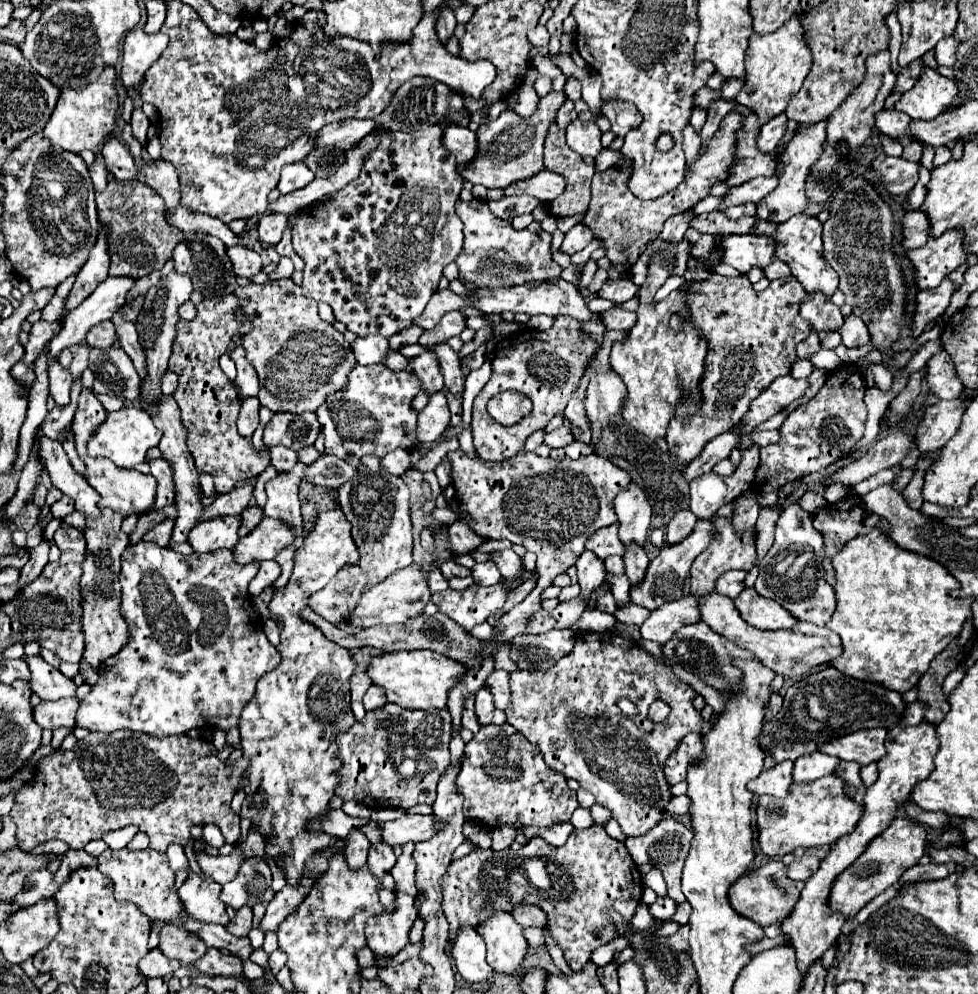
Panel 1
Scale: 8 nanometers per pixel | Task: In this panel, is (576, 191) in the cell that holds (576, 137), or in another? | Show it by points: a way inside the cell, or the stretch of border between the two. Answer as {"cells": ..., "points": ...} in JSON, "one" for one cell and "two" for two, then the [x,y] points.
{"cells":"two","points":[[566,131],[567,145],[569,145],[569,147],[573,149],[575,153],[595,158]]}

